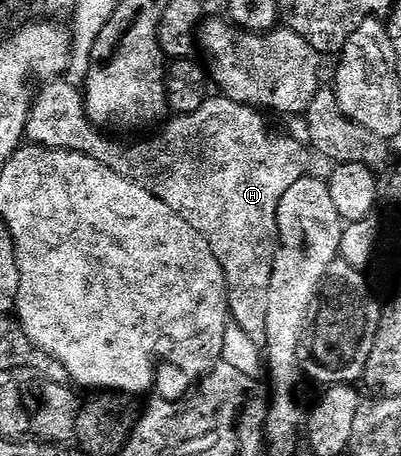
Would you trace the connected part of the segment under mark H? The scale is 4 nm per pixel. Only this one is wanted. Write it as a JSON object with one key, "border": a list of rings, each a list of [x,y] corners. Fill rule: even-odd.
{"border":[[[54,80],[44,83],[40,90],[41,95],[38,98],[36,95],[31,102],[25,138],[35,146],[70,150],[91,156],[91,160],[99,160],[103,168],[111,168],[111,172],[130,178],[132,182],[151,192],[151,196],[163,200],[163,204],[167,204],[171,212],[187,220],[187,224],[191,224],[191,228],[195,228],[195,232],[199,232],[207,240],[211,252],[215,252],[215,260],[219,260],[221,267],[226,270],[225,285],[229,288],[232,321],[243,328],[243,332],[247,332],[251,340],[258,344],[264,343],[271,272],[277,251],[279,200],[283,200],[283,192],[287,192],[287,188],[291,188],[295,180],[306,177],[308,170],[305,169],[309,166],[310,154],[306,143],[272,134],[265,123],[266,115],[252,106],[244,106],[224,96],[209,96],[195,112],[170,117],[156,131],[158,134],[154,138],[145,138],[134,146],[124,146],[113,139],[116,137],[106,136],[94,126],[85,110],[85,99],[78,87],[63,80]]]}

